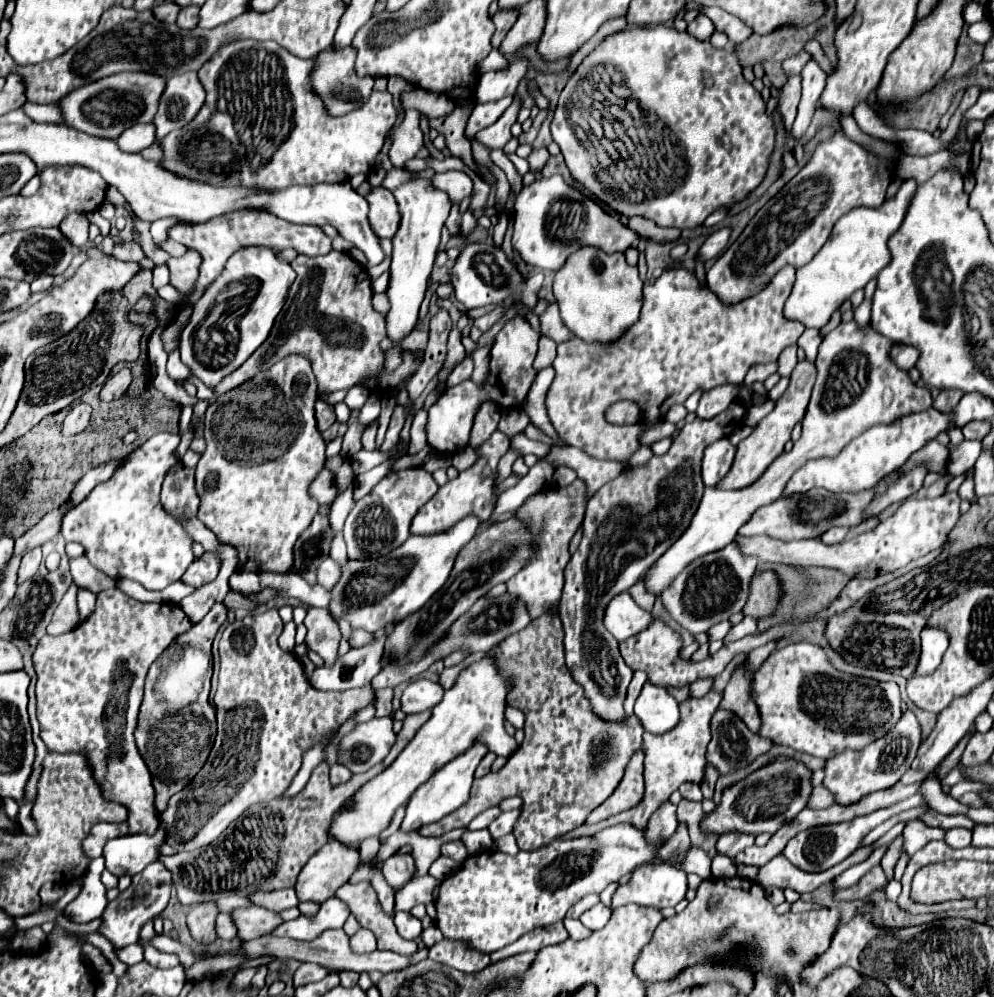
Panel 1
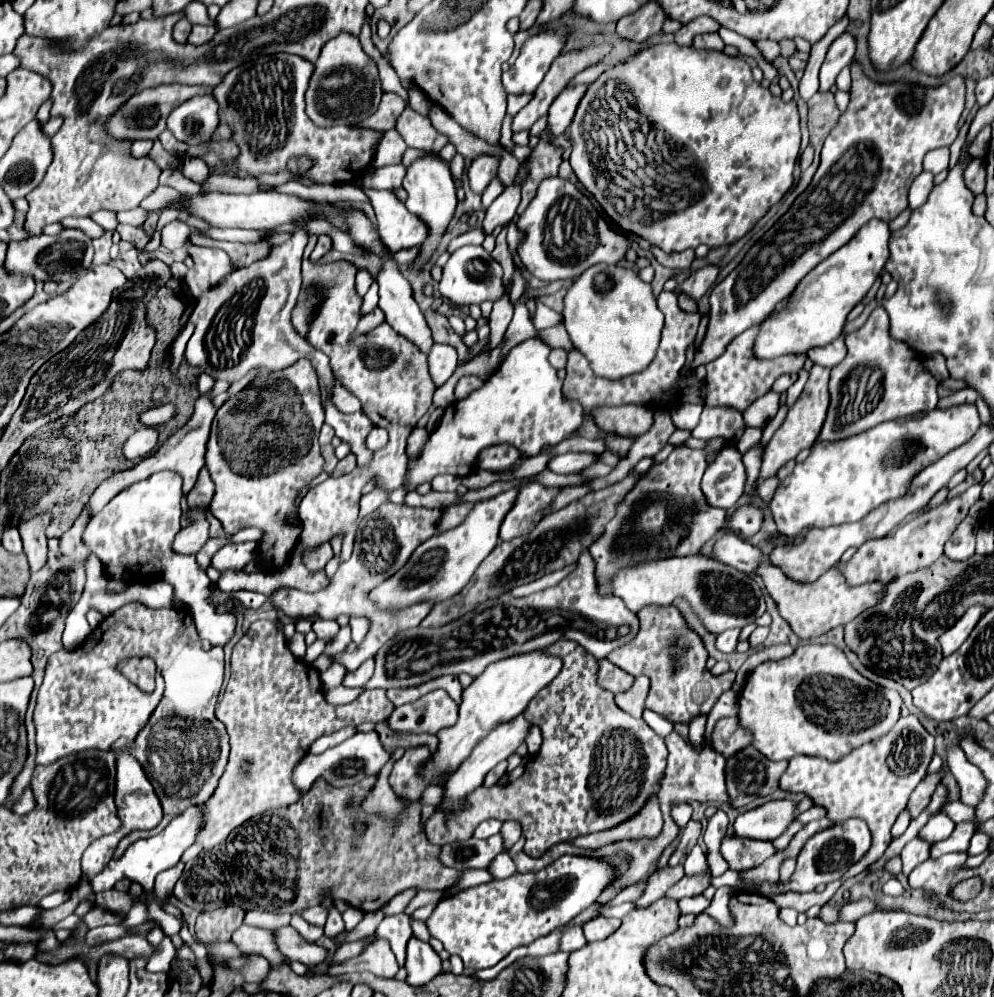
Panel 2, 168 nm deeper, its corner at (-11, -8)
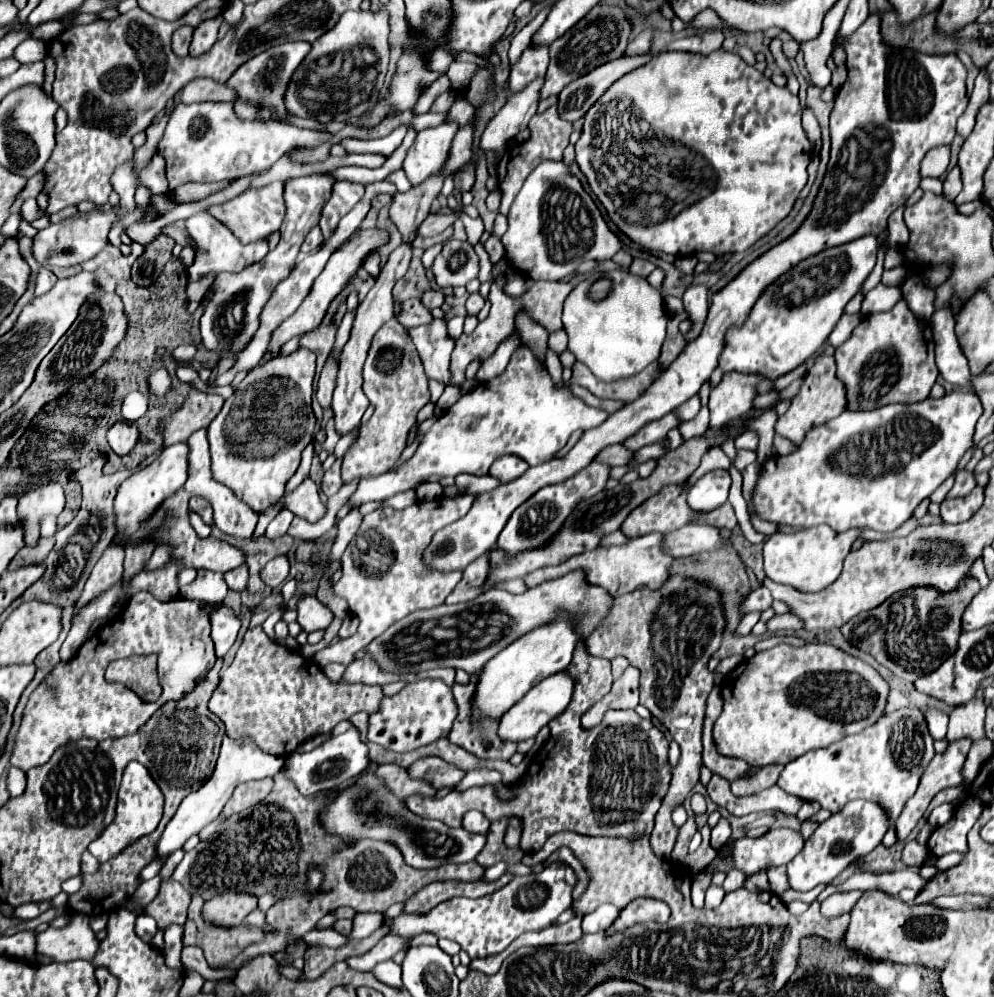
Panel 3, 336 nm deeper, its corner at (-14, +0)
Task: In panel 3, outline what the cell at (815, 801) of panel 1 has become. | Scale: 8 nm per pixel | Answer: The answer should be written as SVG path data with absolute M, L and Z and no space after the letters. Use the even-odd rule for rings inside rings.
M804 801L801 809L799 809L796 816L800 822L803 822L811 818L820 809L821 809L821 806L819 805L819 803Z

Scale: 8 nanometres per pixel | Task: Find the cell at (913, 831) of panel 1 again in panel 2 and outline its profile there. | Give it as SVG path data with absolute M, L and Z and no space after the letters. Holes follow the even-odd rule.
M958 823L954 833L944 839L944 841L938 841L930 847L930 857L942 857L946 853L954 853L954 851L966 851L968 849L968 843L970 843L970 837L974 835L974 823Z

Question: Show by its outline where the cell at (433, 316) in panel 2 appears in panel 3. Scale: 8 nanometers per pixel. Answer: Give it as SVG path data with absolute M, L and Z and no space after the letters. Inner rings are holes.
M407 299L401 303L401 311L399 315L395 315L397 321L405 327L405 329L411 329L411 327L419 327L423 323L431 323L433 321L433 315L429 313L429 309L423 307L423 303L419 299Z

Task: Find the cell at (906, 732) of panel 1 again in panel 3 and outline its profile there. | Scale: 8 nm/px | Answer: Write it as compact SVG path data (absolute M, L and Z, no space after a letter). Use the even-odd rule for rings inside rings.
M905 707L883 715L875 725L865 727L857 735L789 761L777 785L803 801L817 801L831 813L837 813L851 799L879 801L893 823L903 803L917 791L919 777L933 755L933 737L929 735L923 713L917 707Z

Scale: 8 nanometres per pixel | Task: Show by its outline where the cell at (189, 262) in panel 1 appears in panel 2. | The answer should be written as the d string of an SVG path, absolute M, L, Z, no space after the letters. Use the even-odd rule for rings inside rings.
M190 245L188 253L194 259L194 267L188 271L184 283L194 298L208 291L214 286L214 283L218 283L224 275L228 275L232 271L232 263L222 249Z

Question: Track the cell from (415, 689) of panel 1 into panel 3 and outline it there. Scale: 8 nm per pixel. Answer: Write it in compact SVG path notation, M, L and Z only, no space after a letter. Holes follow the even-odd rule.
M421 679L409 683L399 693L381 699L379 709L369 715L367 739L371 743L381 745L383 749L395 753L407 753L417 747L429 745L441 737L447 737L455 717L457 717L457 703L451 695L451 687L447 687L441 679Z

